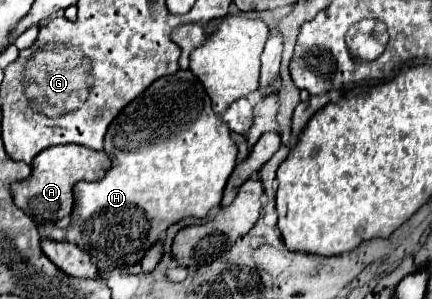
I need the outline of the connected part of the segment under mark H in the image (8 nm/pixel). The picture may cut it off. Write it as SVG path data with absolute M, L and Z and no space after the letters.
M178 70L176 74L172 76L162 76L158 78L156 82L152 82L138 98L134 98L134 102L130 102L116 118L114 122L110 124L108 132L106 132L106 140L104 140L104 152L110 156L112 160L112 168L106 172L106 176L98 182L78 182L74 186L74 200L78 200L78 206L74 208L74 212L78 212L78 216L74 214L72 216L72 224L70 228L66 230L66 236L64 236L64 242L72 242L72 244L78 244L82 250L86 250L90 256L94 256L96 264L100 268L106 268L106 266L112 266L112 268L128 268L128 266L134 266L138 264L146 252L152 248L152 244L158 242L158 238L178 220L186 218L186 216L196 216L200 214L200 218L204 218L214 206L220 206L222 202L222 192L224 192L224 186L236 166L236 156L238 156L238 146L236 142L230 138L230 128L226 126L226 122L222 122L222 118L212 110L210 106L210 96L206 94L202 82L190 74L190 70Z

